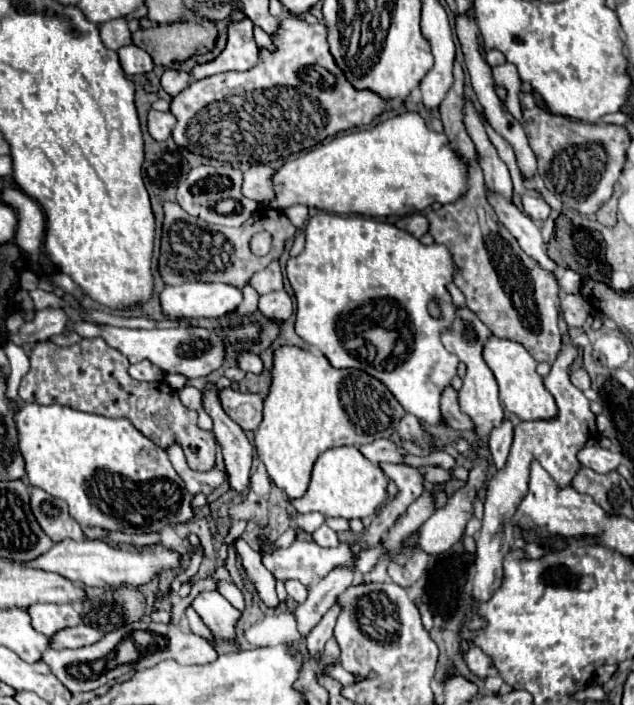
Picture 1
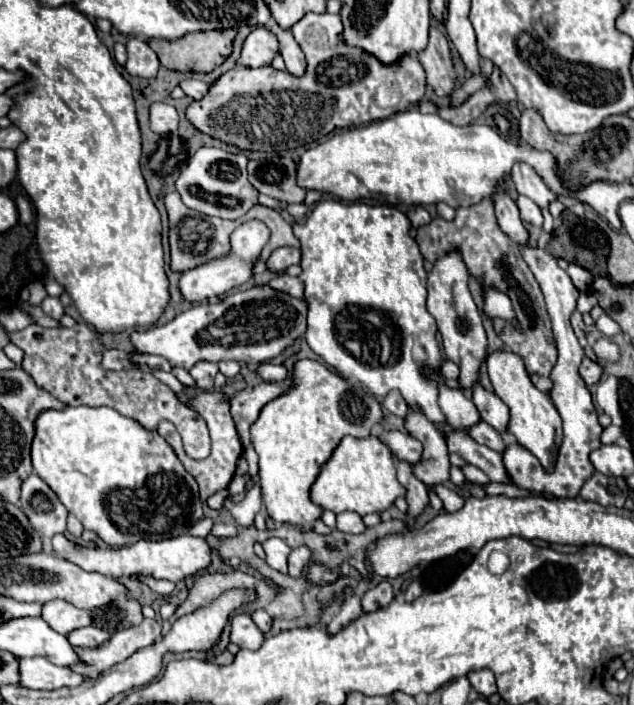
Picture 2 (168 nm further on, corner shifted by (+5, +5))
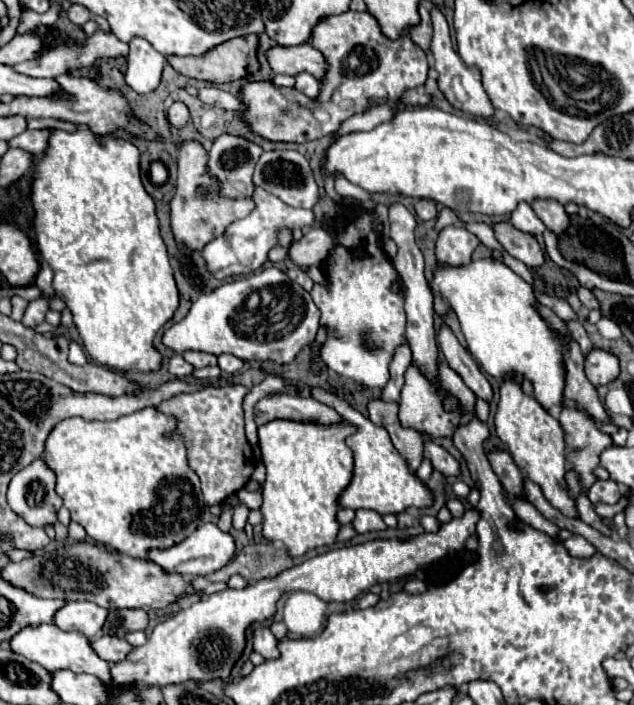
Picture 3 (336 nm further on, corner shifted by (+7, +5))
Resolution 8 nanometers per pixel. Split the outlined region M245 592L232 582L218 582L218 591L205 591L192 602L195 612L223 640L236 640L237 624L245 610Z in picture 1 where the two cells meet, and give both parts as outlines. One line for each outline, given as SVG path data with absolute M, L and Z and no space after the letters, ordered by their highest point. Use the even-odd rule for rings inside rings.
M220 581L218 582L218 592L226 600L229 600L234 608L237 608L240 612L245 610L246 597L245 592L241 588L235 586L232 582Z
M205 591L192 602L195 612L209 628L223 640L236 640L237 624L241 613L231 605L218 591Z

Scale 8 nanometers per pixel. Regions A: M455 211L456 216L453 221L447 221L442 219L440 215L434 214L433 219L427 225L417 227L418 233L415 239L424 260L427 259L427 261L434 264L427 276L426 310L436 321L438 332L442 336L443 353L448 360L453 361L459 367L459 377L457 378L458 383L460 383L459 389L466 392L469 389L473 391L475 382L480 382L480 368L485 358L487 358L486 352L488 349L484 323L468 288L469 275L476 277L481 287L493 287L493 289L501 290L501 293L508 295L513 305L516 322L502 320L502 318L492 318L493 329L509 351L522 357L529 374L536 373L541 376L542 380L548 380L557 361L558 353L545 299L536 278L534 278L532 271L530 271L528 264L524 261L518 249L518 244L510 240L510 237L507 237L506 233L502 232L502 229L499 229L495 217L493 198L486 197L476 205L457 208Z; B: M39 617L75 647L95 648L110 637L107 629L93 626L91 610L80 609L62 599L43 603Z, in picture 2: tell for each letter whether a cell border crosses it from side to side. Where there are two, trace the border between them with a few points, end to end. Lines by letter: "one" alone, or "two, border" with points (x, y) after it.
A: two, border (433, 263), (446, 253), (455, 252), (461, 259), (468, 275)
B: two, border (92, 624), (75, 628), (65, 635)

